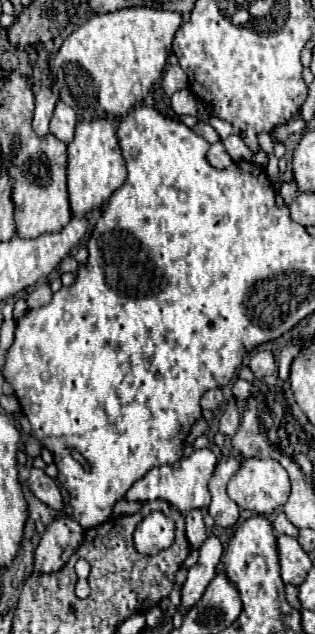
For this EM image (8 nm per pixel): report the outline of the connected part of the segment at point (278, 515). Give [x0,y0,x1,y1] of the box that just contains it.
[262,511,298,537]

